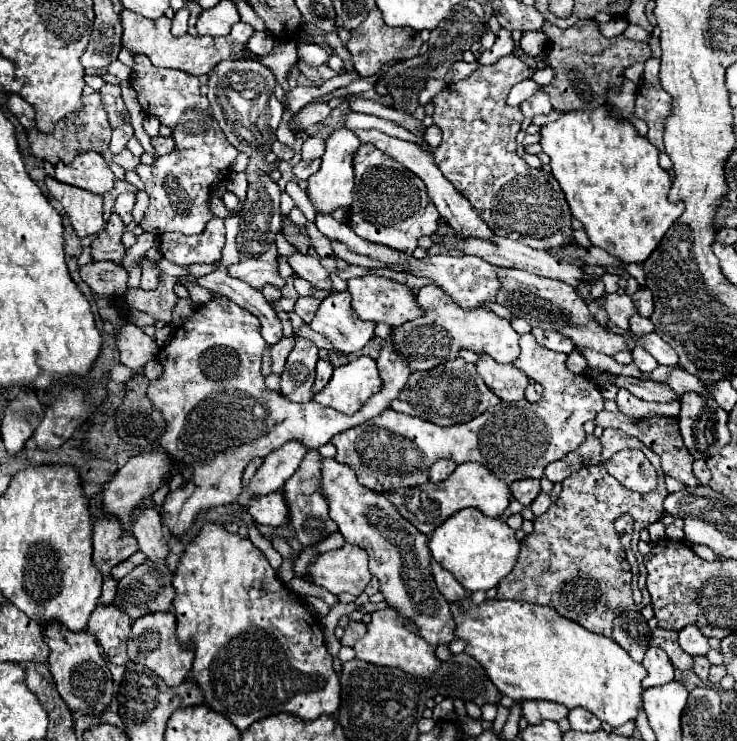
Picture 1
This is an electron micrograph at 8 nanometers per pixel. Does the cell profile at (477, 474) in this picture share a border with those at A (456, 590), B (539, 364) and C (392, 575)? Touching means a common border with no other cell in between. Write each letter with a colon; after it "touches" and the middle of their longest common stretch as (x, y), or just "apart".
A: apart
B: touches (485, 468)
C: touches (405, 518)

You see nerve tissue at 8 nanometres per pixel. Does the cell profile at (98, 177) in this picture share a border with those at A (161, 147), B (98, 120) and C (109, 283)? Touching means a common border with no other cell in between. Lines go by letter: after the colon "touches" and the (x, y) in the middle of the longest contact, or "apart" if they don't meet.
A: apart
B: touches (80, 154)
C: apart

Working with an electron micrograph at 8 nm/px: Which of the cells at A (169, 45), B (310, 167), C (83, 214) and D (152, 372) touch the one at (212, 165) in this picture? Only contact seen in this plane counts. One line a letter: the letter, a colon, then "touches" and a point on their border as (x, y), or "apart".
A: touches (165, 67)
B: apart
C: apart
D: apart

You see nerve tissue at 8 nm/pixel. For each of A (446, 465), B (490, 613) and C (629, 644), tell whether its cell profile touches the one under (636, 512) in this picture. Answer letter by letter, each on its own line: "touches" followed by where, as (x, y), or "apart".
A: apart
B: touches (558, 613)
C: touches (620, 614)

